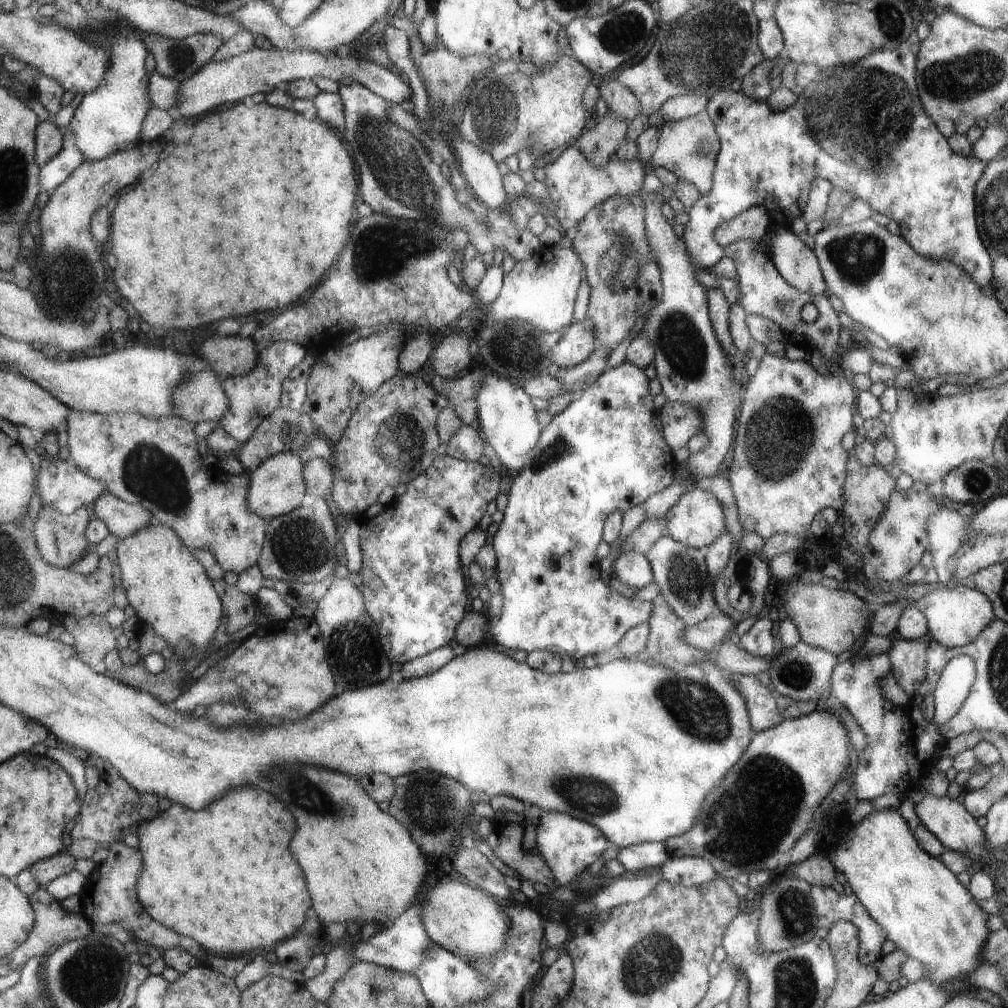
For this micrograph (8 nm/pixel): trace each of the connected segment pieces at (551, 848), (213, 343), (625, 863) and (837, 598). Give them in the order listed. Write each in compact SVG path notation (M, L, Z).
M545 814L538 820L535 830L536 854L549 868L556 886L568 886L570 881L584 872L587 867L609 846L605 836L591 824L569 816L568 814Z
M215 336L201 346L201 354L207 360L209 372L222 379L249 374L259 360L257 344L241 336Z
M642 842L633 846L618 847L615 858L630 874L641 870L657 869L667 860L664 842Z
M798 578L795 581L794 584L786 581L781 584L783 589L777 599L783 599L787 620L795 626L805 644L837 656L868 632L867 616L871 606L863 599L851 591L836 588L833 583L803 584Z

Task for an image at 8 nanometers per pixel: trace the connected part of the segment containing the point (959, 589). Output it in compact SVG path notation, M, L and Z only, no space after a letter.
M959 584L939 585L937 589L933 589L911 604L923 614L930 640L935 640L945 648L957 648L971 642L989 622L995 619L991 602L987 600L985 594Z

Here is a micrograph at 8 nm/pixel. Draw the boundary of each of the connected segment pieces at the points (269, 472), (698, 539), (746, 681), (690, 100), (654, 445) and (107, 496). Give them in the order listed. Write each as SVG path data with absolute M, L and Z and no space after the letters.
M280 452L254 469L250 475L251 483L247 492L249 510L271 520L299 508L308 495L305 464L303 458L294 452Z
M697 486L689 488L687 492L683 492L677 502L665 511L662 516L665 520L664 534L669 535L673 540L680 542L683 546L693 547L703 550L709 546L719 534L727 532L725 524L723 524L723 508L721 504L715 500L715 496L707 494L705 490L699 489Z
M754 675L739 677L737 689L745 700L749 728L754 734L783 722L783 703L773 688L764 686Z
M684 94L666 100L657 110L661 116L661 125L665 122L677 122L703 111L708 97L706 95Z
M623 360L619 366L606 368L601 376L598 376L585 385L573 400L556 415L553 415L549 424L540 429L539 438L532 446L532 453L525 458L524 466L518 471L516 478L510 484L507 492L507 503L502 512L503 517L497 526L497 530L491 538L491 546L494 552L495 564L491 575L499 582L499 590L503 596L501 613L495 620L489 622L487 635L490 643L507 651L523 650L528 653L534 650L553 650L561 656L569 656L570 659L579 662L588 654L605 656L605 652L613 650L619 642L619 638L631 628L641 622L646 622L653 610L652 601L642 601L635 597L629 599L600 581L599 561L595 557L595 547L601 541L602 528L607 516L613 510L625 512L631 506L644 501L648 496L667 488L673 482L674 470L678 463L673 459L670 448L665 444L658 411L652 406L652 396L647 386L648 380L643 370Z
M109 491L95 500L94 516L101 518L120 539L133 536L156 521L153 513L144 506L125 502Z

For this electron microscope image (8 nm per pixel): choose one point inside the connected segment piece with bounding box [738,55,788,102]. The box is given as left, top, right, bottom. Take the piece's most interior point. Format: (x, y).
(754, 84)

